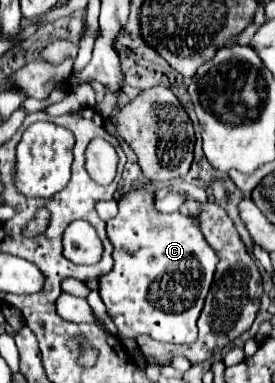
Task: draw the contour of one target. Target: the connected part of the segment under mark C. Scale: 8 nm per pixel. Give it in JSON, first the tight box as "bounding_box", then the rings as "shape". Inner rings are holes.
{"bounding_box":[98,187,220,343],"shape":[[[134,187],[118,199],[118,215],[106,223],[106,231],[114,245],[114,267],[110,273],[100,275],[98,293],[108,309],[110,319],[118,329],[116,335],[120,339],[136,339],[138,335],[150,335],[156,341],[168,343],[196,341],[196,321],[214,281],[214,271],[220,263],[218,255],[198,229],[198,223],[180,213],[160,213],[154,205],[154,191],[146,187]]]}

